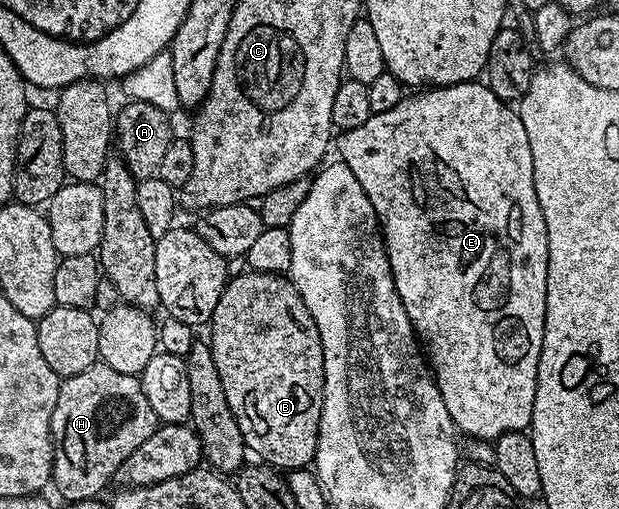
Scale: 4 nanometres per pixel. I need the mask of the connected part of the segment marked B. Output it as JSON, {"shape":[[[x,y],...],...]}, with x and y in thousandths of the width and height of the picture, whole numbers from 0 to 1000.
{"shape":[[[393,534],[376,540],[367,552],[362,574],[349,597],[349,613],[339,623],[336,635],[336,678],[342,692],[342,707],[349,707],[349,731],[355,731],[355,754],[362,754],[362,778],[368,778],[368,802],[375,802],[375,817],[381,817],[381,833],[388,833],[388,849],[397,866],[399,886],[418,892],[425,910],[447,919],[456,927],[486,923],[499,917],[507,906],[511,872],[514,870],[514,843],[517,817],[523,794],[523,684],[517,676],[517,652],[511,644],[511,629],[504,629],[504,613],[498,613],[498,597],[485,582],[467,544],[452,538],[414,538]]]}

